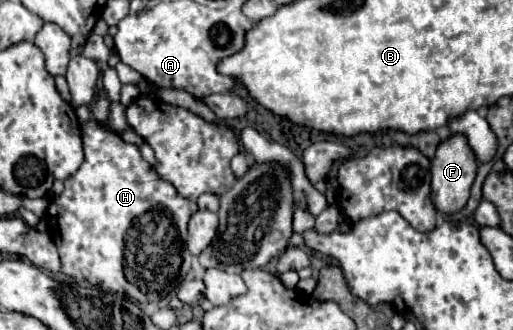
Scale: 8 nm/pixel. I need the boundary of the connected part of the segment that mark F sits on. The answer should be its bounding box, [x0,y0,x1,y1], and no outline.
[430,135,478,215]

